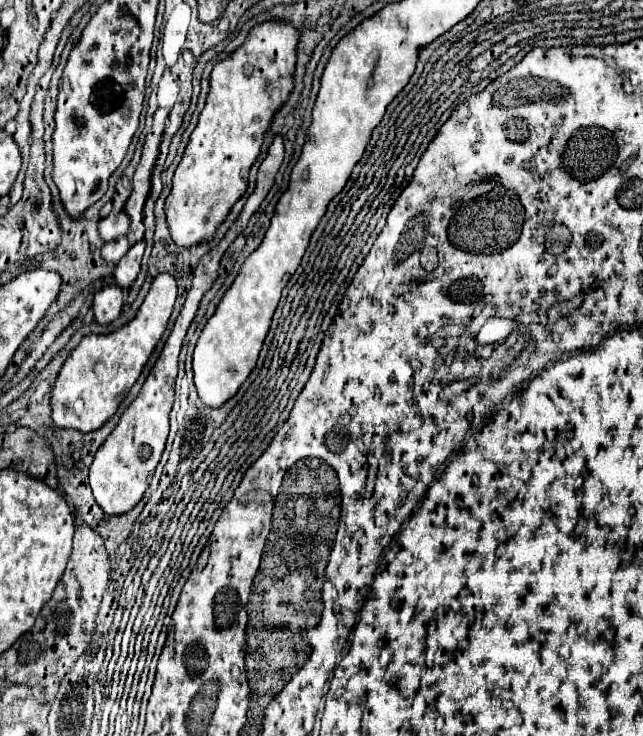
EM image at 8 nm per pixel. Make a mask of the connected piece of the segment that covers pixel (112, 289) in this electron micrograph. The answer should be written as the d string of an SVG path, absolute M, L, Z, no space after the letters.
M109 284L109 286L103 286L95 292L93 312L95 312L95 320L99 324L109 324L111 320L115 320L121 314L121 308L123 308L121 286Z

